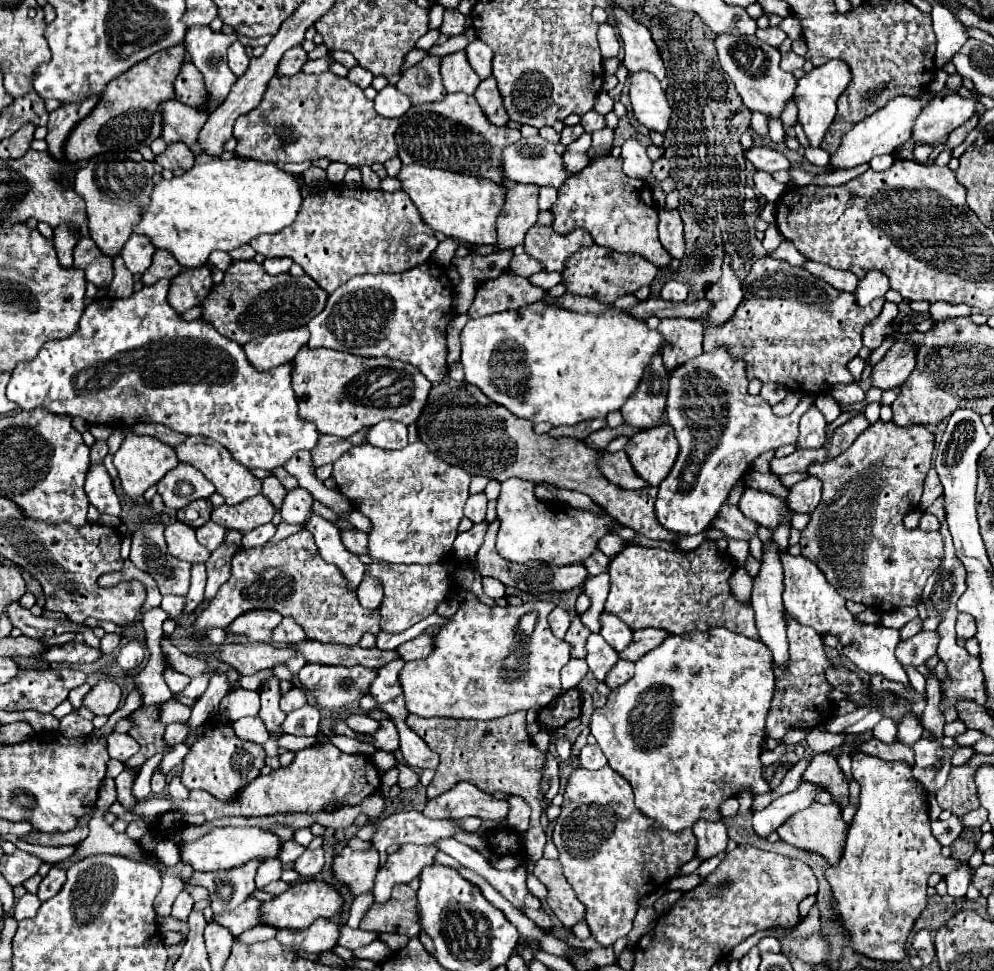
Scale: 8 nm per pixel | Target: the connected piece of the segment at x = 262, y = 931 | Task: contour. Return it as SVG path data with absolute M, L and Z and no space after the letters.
M262 925L262 927L254 927L254 929L248 929L246 933L240 935L240 941L246 941L246 943L254 943L254 941L268 941L268 939L274 939L276 937L276 927L272 925Z

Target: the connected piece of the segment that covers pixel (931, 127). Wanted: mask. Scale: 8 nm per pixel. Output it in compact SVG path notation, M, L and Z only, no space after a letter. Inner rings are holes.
M960 95L934 97L934 101L926 105L914 123L912 139L916 143L940 143L974 113L976 107L972 99L962 99Z

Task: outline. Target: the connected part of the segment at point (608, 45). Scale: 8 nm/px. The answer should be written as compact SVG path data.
M600 23L598 25L598 43L600 43L602 59L618 55L618 37L616 37L616 31L610 23Z

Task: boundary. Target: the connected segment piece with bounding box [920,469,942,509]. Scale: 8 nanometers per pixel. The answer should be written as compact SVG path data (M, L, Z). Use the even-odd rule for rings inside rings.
M932 469L924 481L924 495L920 501L920 509L926 509L930 503L934 503L934 499L942 493L942 485L938 481L938 473Z

